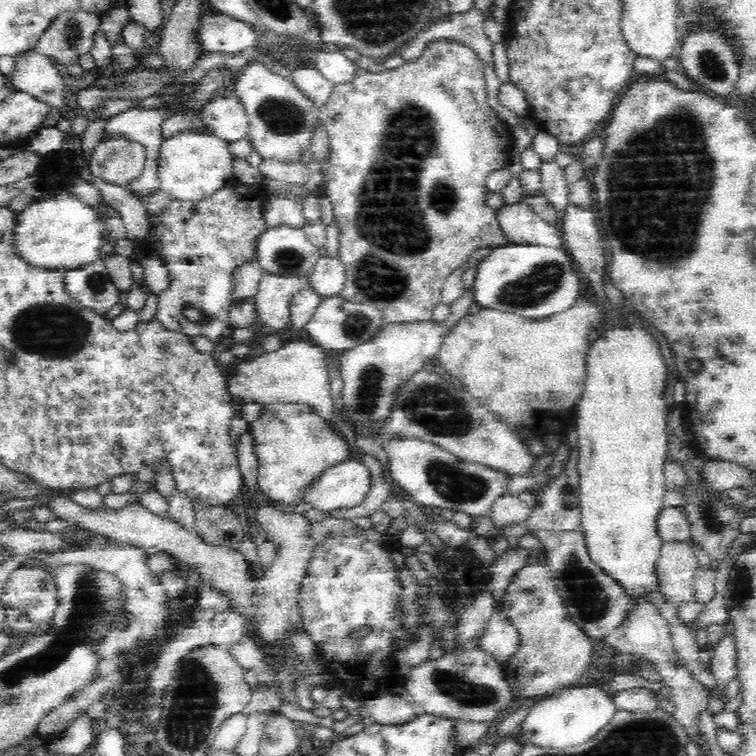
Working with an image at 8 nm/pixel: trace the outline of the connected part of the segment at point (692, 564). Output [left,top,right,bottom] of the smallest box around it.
[654,541,698,608]

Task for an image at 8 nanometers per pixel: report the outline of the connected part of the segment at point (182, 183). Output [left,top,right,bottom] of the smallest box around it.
[156,129,234,202]

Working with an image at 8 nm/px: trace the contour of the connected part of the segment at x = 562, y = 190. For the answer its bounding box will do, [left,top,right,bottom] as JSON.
[538,160,570,217]

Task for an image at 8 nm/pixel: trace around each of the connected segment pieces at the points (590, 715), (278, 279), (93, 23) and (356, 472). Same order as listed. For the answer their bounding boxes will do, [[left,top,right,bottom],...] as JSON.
[[518,678,617,749],[251,274,308,330],[33,10,100,69],[305,457,373,514]]

